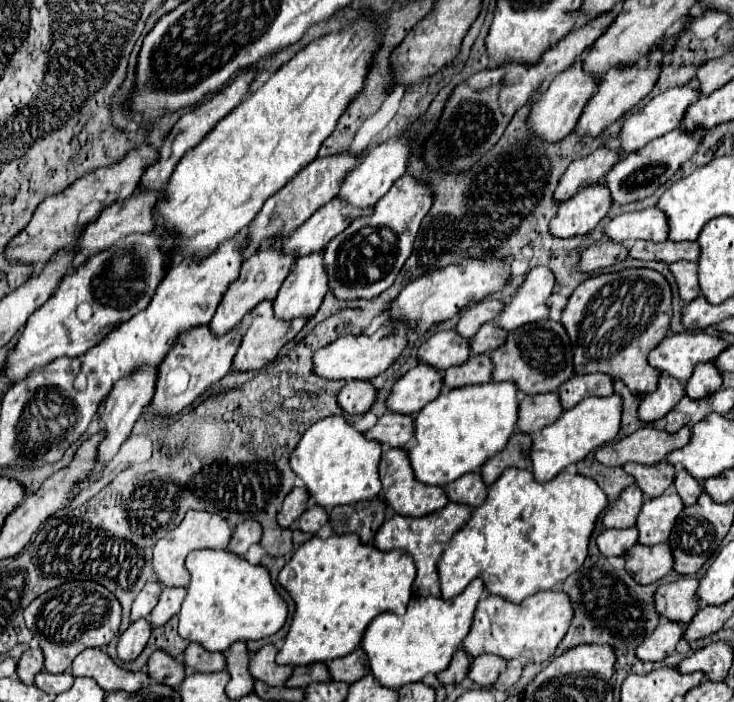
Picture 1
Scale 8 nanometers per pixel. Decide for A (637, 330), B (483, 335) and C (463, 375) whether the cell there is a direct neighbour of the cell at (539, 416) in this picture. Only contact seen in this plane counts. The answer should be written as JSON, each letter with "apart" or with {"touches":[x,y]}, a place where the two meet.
{"A":"apart","B":"apart","C":"apart"}

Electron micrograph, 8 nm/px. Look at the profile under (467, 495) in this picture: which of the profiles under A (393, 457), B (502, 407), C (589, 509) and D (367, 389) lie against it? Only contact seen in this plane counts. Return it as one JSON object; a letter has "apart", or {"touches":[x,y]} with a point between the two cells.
{"A":{"touches":[444,495]},"B":{"touches":[459,478]},"C":{"touches":[483,500]},"D":"apart"}

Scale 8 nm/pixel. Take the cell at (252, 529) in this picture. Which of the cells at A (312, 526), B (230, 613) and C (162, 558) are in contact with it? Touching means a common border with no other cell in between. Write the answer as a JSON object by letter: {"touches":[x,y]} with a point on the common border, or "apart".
{"A":"apart","B":{"touches":[234,553]},"C":{"touches":[230,538]}}

